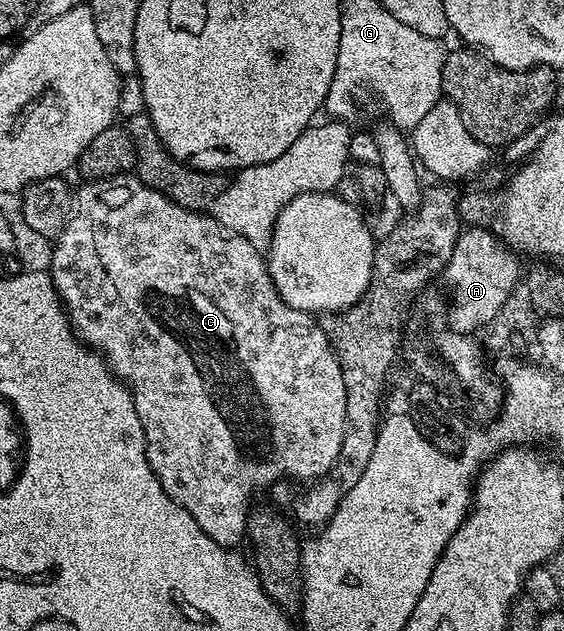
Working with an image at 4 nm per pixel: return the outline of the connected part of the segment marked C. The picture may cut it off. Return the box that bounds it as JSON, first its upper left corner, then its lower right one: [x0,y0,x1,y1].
[49,175,347,546]

